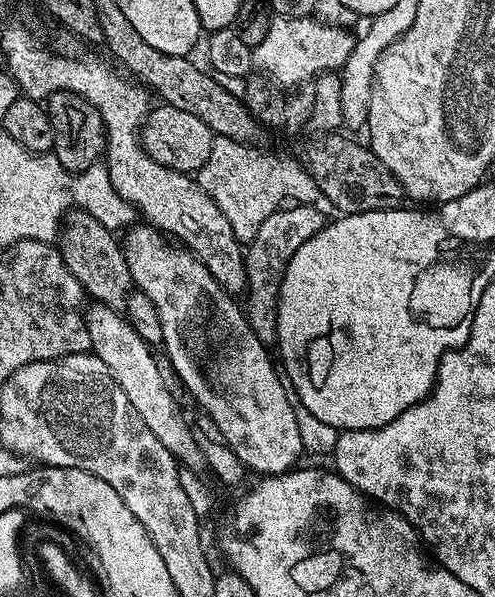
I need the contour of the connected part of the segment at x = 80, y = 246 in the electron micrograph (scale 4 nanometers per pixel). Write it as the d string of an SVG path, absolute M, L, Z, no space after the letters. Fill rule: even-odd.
M83 213L79 218L64 224L58 240L57 250L67 266L68 271L82 290L102 302L104 308L110 309L112 305L117 305L121 297L121 289L125 287L134 288L133 280L129 277L129 268L126 265L122 248L115 243L114 232L99 224L93 216Z

